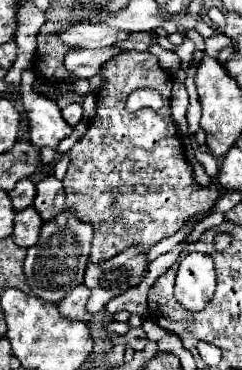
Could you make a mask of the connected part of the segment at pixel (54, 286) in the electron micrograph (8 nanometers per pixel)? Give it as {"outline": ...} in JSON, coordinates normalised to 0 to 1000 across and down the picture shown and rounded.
{"outline":[[[281,565],[174,608],[174,630],[157,646],[165,662],[124,668],[99,705],[99,738],[132,797],[207,819],[248,819],[306,776],[347,759],[347,732],[380,662],[380,624],[388,619],[372,614],[372,603],[322,592],[314,576]]]}

